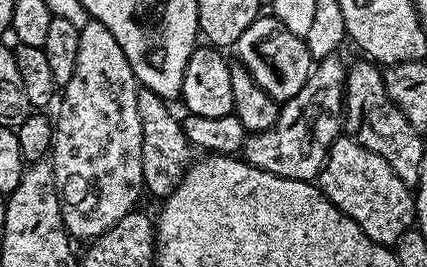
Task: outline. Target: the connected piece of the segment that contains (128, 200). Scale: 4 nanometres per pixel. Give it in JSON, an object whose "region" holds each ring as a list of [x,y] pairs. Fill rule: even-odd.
{"region":[[[90,19],[87,20],[85,27],[80,29],[80,51],[76,55],[76,71],[72,71],[72,79],[68,79],[64,93],[66,93],[66,98],[63,99],[62,106],[58,109],[58,117],[56,116],[54,126],[54,148],[52,150],[54,178],[58,188],[58,196],[62,198],[62,223],[66,232],[70,234],[71,238],[78,240],[79,237],[82,243],[89,243],[95,237],[104,235],[104,231],[108,231],[117,221],[124,219],[124,215],[131,213],[137,206],[134,204],[137,203],[138,196],[144,193],[142,184],[142,132],[140,131],[140,119],[143,116],[136,112],[140,105],[140,99],[138,99],[140,86],[128,63],[128,55],[124,55],[124,51],[120,51],[120,43],[116,43],[116,35],[112,35],[112,31],[108,31],[108,27],[104,27],[104,23]]]}

